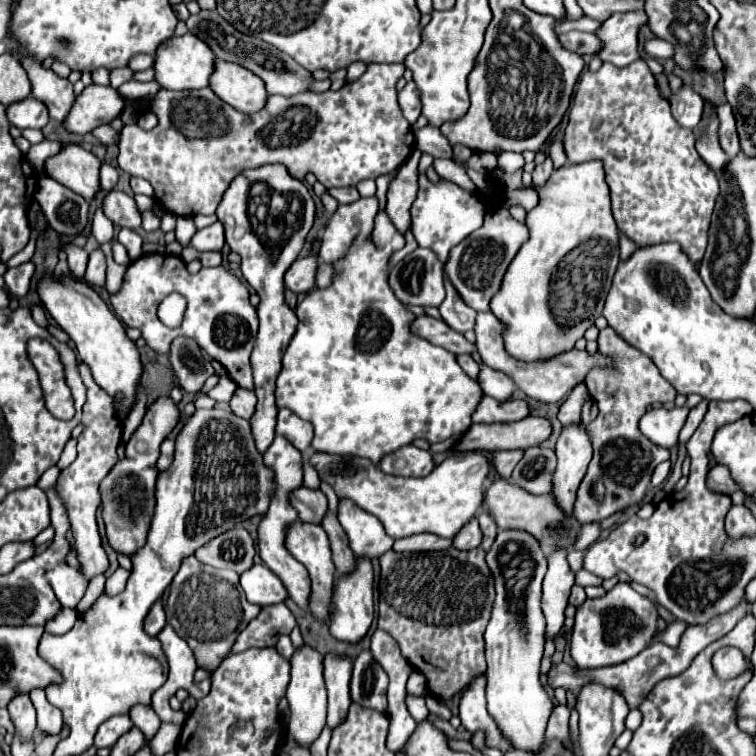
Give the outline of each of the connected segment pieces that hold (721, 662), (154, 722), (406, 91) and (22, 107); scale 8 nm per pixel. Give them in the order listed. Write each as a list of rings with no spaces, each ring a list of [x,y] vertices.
[[[722,647],[714,653],[712,667],[714,667],[714,673],[718,679],[728,681],[728,679],[734,679],[734,677],[742,675],[744,671],[752,669],[752,663],[750,663],[750,659],[744,657],[744,653],[740,649]]]
[[[136,705],[136,707],[132,707],[130,719],[132,719],[132,723],[144,733],[146,739],[154,737],[154,735],[158,733],[158,729],[160,729],[160,719],[158,719],[158,715],[156,715],[150,707],[146,707],[146,705]]]
[[[414,81],[406,83],[406,87],[398,93],[398,103],[402,107],[402,113],[404,117],[410,121],[410,123],[416,123],[416,119],[420,117],[420,93],[418,93],[418,87],[414,85]]]
[[[26,97],[18,103],[8,105],[6,117],[10,125],[18,129],[42,129],[48,123],[48,109],[34,97]]]

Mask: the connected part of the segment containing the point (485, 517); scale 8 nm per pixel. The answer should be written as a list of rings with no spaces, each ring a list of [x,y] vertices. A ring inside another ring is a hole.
[[[482,511],[482,513],[478,515],[478,523],[482,525],[482,545],[480,545],[480,547],[482,547],[484,551],[488,551],[490,545],[494,543],[494,537],[496,537],[498,527],[496,527],[494,519],[492,519],[486,511]]]

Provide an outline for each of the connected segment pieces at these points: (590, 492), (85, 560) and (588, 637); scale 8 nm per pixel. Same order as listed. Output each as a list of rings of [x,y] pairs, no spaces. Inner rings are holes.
[[[610,327],[600,329],[598,351],[612,359],[612,367],[594,367],[586,375],[586,387],[598,405],[598,417],[586,425],[590,441],[594,447],[594,457],[588,465],[588,473],[578,487],[578,497],[574,505],[574,517],[580,523],[598,523],[618,511],[626,511],[638,505],[646,497],[652,471],[658,463],[670,459],[670,451],[650,443],[638,429],[640,417],[646,413],[648,405],[654,401],[672,401],[676,389],[658,373],[658,367],[618,337]],[[596,485],[604,487],[604,495],[596,495]]]
[[[78,361],[78,371],[82,375],[86,389],[88,389],[86,403],[84,403],[84,415],[82,415],[84,429],[78,435],[78,457],[76,457],[76,461],[60,471],[54,487],[58,487],[58,497],[62,497],[62,503],[66,505],[66,513],[68,513],[72,533],[74,533],[74,549],[76,549],[78,561],[82,563],[82,575],[90,581],[96,573],[104,573],[108,569],[108,559],[106,559],[106,553],[102,549],[98,525],[96,525],[96,511],[100,507],[98,485],[108,475],[108,471],[114,467],[114,463],[118,461],[116,447],[120,443],[122,421],[112,407],[112,399],[106,393],[102,393],[102,389],[94,383],[90,369],[82,361]]]
[[[620,581],[606,593],[606,611],[576,611],[570,637],[570,653],[580,669],[618,665],[646,649],[656,635],[658,611],[656,603],[636,593],[630,583]]]

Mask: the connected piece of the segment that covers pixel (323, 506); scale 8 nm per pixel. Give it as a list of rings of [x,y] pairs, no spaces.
[[[300,487],[290,497],[292,505],[298,509],[298,517],[304,523],[322,523],[322,517],[328,511],[328,501],[322,491],[310,491],[306,487]]]

